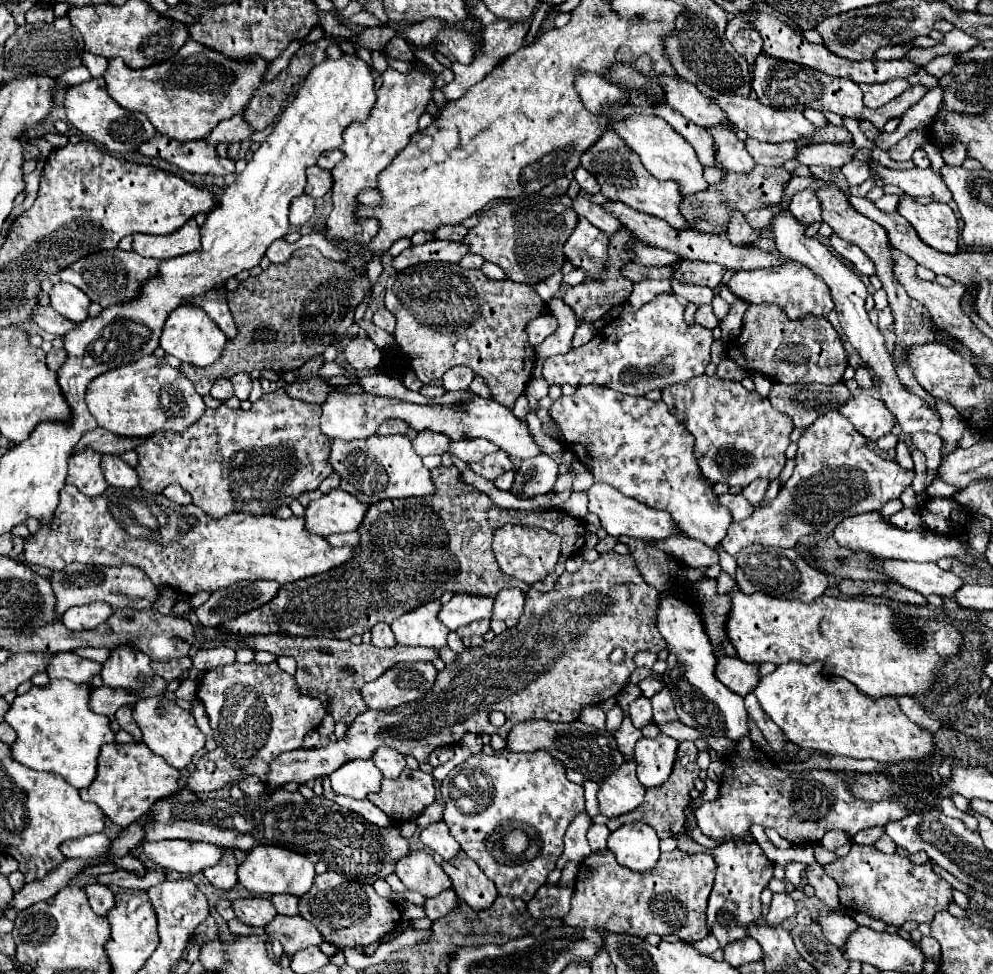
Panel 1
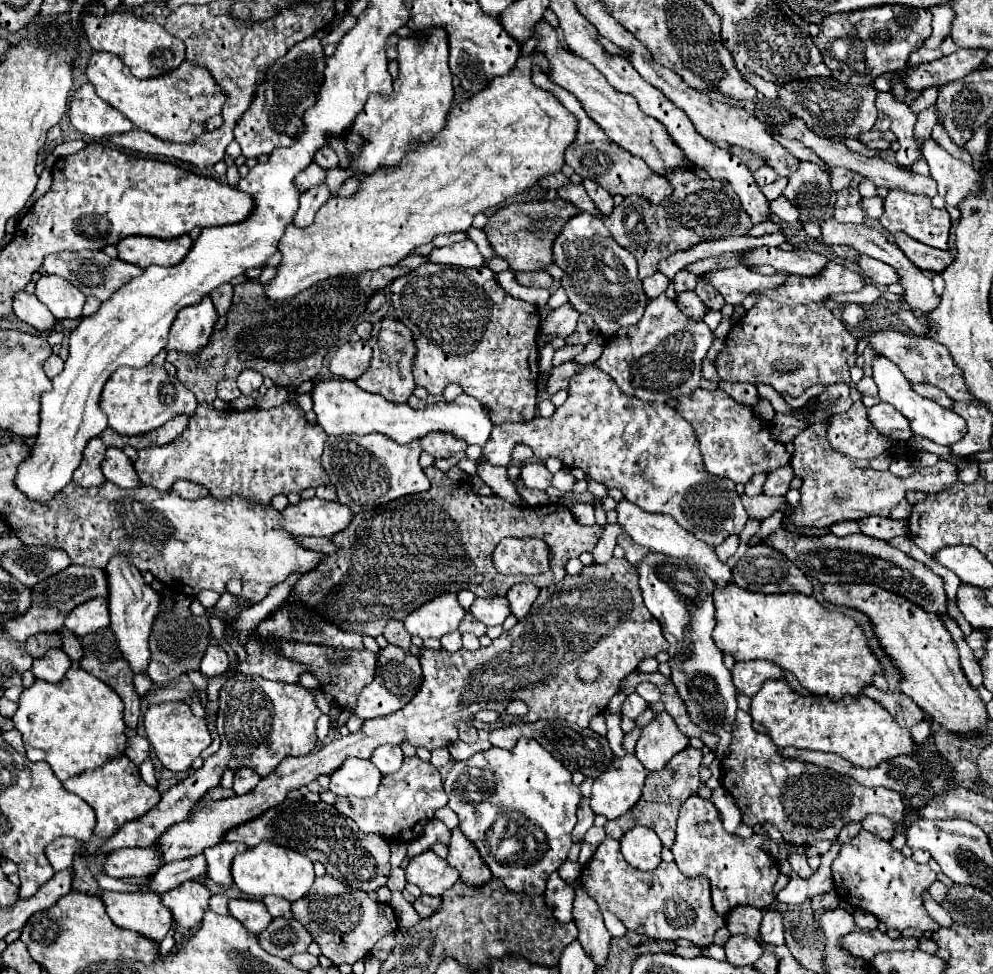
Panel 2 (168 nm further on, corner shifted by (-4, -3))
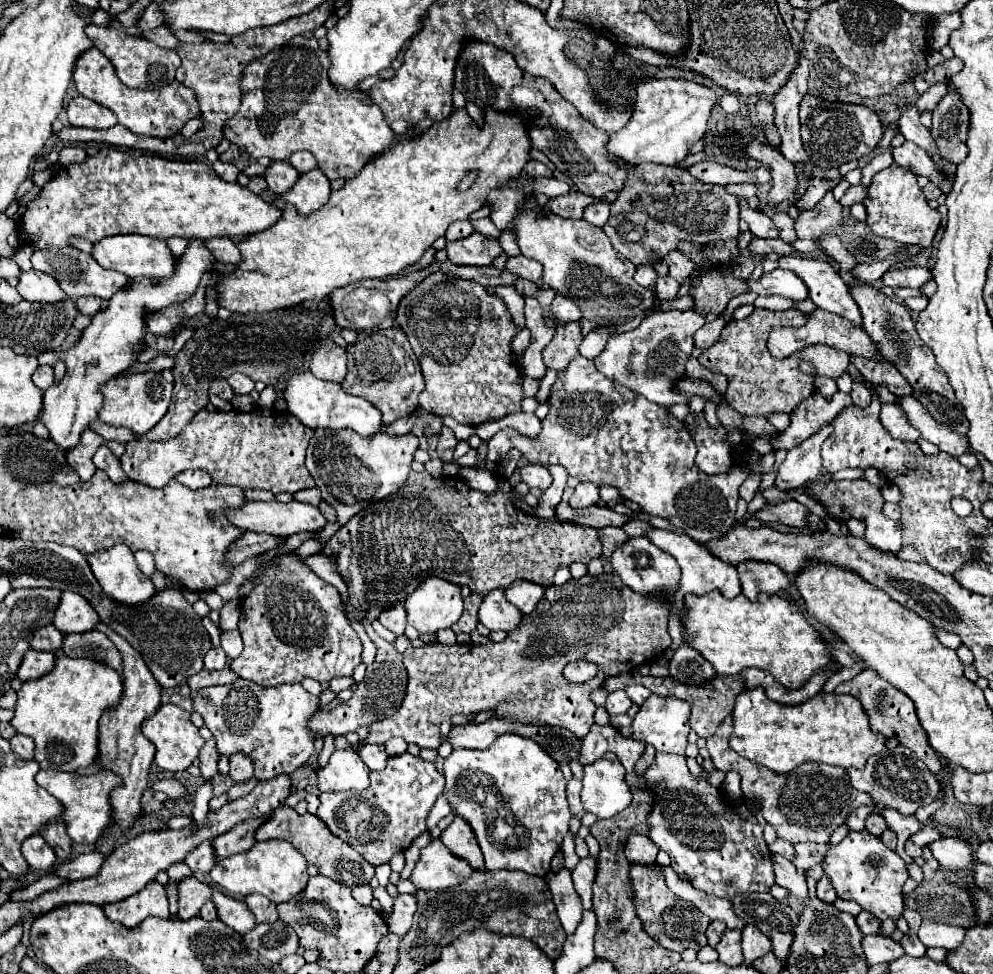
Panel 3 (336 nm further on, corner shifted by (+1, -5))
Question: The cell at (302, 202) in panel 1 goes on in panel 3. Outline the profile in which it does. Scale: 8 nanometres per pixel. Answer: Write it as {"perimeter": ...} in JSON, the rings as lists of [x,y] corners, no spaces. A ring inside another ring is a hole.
{"perimeter":[[[318,168],[304,172],[304,174],[300,174],[298,182],[280,198],[288,204],[294,204],[300,214],[312,214],[328,202],[330,180]]]}

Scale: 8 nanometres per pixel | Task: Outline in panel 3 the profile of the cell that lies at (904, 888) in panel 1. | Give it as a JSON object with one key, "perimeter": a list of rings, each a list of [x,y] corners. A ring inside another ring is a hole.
{"perimeter":[[[866,830],[850,832],[840,844],[828,848],[822,868],[824,874],[830,876],[838,898],[858,902],[866,912],[880,920],[896,920],[902,916],[902,886],[908,880],[906,862],[896,852],[886,848],[880,838],[874,838]]]}

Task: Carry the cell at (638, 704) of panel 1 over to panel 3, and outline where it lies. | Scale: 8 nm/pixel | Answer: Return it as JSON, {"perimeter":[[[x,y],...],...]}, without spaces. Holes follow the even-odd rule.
{"perimeter":[[[624,690],[610,692],[608,698],[606,698],[606,704],[604,704],[604,708],[608,710],[608,714],[626,714],[630,706],[632,706],[632,702],[630,702],[630,698],[626,696]]]}

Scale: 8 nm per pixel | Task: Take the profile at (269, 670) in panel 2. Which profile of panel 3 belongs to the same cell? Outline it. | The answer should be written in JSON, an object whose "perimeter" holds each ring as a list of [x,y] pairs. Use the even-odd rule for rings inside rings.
{"perimeter":[[[294,552],[280,554],[280,556],[276,558],[276,562],[272,562],[272,564],[262,572],[262,576],[254,582],[252,592],[250,592],[246,598],[240,600],[240,608],[242,608],[242,612],[244,612],[244,620],[240,622],[240,634],[242,634],[242,640],[244,640],[244,650],[242,650],[242,654],[240,654],[236,660],[230,662],[230,668],[232,668],[240,678],[246,678],[246,680],[256,682],[256,684],[260,684],[260,686],[280,686],[280,684],[286,684],[286,682],[294,684],[294,682],[302,682],[304,678],[314,678],[314,680],[318,680],[318,682],[330,682],[332,678],[338,678],[338,676],[352,676],[354,668],[360,664],[362,642],[360,642],[358,634],[350,628],[350,624],[348,624],[348,620],[346,620],[346,616],[344,616],[344,612],[342,612],[342,600],[340,600],[338,590],[336,590],[332,584],[328,584],[328,582],[324,582],[322,578],[318,578]]]}

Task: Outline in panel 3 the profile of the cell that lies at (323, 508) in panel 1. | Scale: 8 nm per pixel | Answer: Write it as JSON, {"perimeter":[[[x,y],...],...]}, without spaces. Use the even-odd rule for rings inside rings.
{"perimeter":[[[272,500],[272,502],[246,502],[246,504],[238,506],[236,510],[226,510],[226,516],[240,530],[266,532],[266,534],[280,536],[280,538],[288,538],[288,536],[298,534],[298,532],[316,532],[316,530],[322,530],[326,526],[326,518],[320,514],[320,510],[316,506],[296,502],[296,500],[292,500],[290,504],[282,504],[276,500]]]}

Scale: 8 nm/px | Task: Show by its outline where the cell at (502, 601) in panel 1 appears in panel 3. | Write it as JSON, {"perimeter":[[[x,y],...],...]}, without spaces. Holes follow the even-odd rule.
{"perimeter":[[[518,580],[506,588],[506,598],[514,606],[518,606],[522,610],[522,614],[530,614],[536,608],[536,604],[542,600],[544,592],[546,592],[544,586],[538,586],[534,582],[526,582],[526,580]]]}

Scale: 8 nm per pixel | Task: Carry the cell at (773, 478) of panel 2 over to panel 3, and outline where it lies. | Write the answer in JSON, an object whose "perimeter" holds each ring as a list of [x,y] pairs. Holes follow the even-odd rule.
{"perimeter":[[[824,424],[816,434],[806,438],[800,446],[792,448],[782,462],[774,486],[780,490],[798,490],[808,480],[816,480],[822,468],[820,446],[832,434],[832,424]]]}

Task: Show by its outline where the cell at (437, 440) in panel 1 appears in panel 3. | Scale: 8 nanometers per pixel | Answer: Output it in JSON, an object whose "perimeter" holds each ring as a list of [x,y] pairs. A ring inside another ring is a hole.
{"perimeter":[[[442,428],[440,436],[438,436],[438,448],[436,448],[436,452],[438,452],[438,456],[440,456],[442,462],[450,462],[452,460],[452,452],[454,452],[456,444],[458,444],[458,440],[452,434],[452,430]]]}

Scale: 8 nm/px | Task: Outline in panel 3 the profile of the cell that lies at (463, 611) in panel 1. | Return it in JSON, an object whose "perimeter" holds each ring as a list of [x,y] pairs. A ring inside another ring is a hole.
{"perimeter":[[[492,590],[490,594],[486,594],[486,598],[480,606],[480,616],[478,618],[488,630],[512,632],[520,626],[524,616],[520,614],[520,610],[516,606],[512,606],[504,598],[504,590]]]}

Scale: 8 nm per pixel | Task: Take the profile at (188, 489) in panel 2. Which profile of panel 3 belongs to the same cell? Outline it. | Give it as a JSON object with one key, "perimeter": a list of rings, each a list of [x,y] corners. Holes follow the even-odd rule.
{"perimeter":[[[186,470],[186,472],[178,474],[176,480],[178,480],[180,484],[188,486],[188,488],[194,488],[194,490],[196,490],[196,488],[206,488],[206,486],[212,484],[210,474],[206,474],[204,470]]]}

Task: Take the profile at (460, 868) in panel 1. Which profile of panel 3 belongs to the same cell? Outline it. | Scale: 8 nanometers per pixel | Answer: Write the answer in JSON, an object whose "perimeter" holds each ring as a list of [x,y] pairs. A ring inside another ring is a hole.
{"perimeter":[[[458,814],[454,816],[452,824],[442,832],[440,840],[450,848],[450,852],[454,856],[470,862],[470,866],[474,870],[484,868],[484,858],[482,858],[482,850],[478,846],[478,840],[474,838],[470,824],[462,816],[458,816]]]}

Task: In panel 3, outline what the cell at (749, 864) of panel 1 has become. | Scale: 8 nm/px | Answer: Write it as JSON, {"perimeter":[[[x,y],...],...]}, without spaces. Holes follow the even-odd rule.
{"perimeter":[[[592,724],[590,732],[582,738],[582,746],[580,746],[580,762],[582,764],[590,764],[598,758],[602,758],[602,754],[606,752],[614,752],[620,760],[620,764],[626,768],[626,784],[630,788],[640,788],[642,784],[652,784],[650,792],[656,794],[654,796],[654,804],[652,804],[652,812],[648,814],[648,838],[664,852],[668,852],[672,866],[676,868],[676,872],[680,876],[684,876],[694,888],[706,892],[706,894],[714,894],[720,898],[728,898],[740,892],[768,892],[770,886],[774,884],[774,872],[772,872],[772,854],[762,838],[762,826],[758,824],[758,820],[754,818],[754,814],[750,814],[746,820],[740,820],[736,812],[732,812],[732,808],[728,804],[722,802],[722,794],[716,792],[716,788],[708,782],[708,774],[706,770],[702,770],[700,776],[692,776],[688,766],[686,766],[686,758],[678,756],[678,754],[656,754],[654,764],[646,770],[644,776],[636,776],[634,774],[634,764],[636,760],[644,754],[646,744],[634,740],[632,736],[622,736],[620,730],[616,730],[614,726],[606,724]]]}

